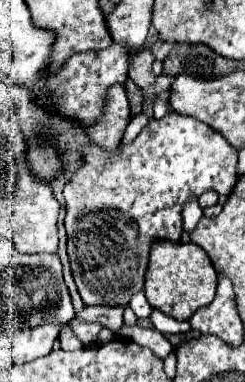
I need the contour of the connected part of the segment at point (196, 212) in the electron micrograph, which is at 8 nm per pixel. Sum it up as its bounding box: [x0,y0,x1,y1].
[184,201,202,233]

